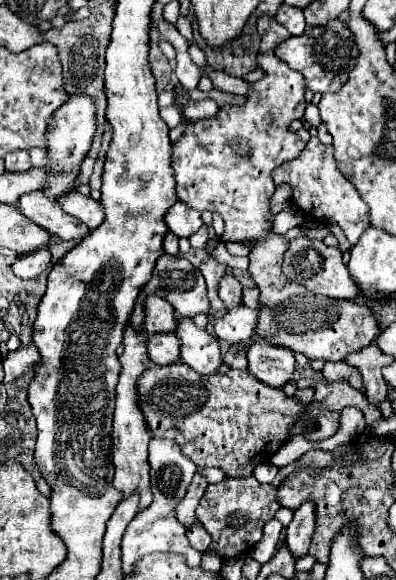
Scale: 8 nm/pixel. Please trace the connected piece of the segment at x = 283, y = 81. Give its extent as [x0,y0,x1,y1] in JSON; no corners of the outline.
[173,16,379,362]

